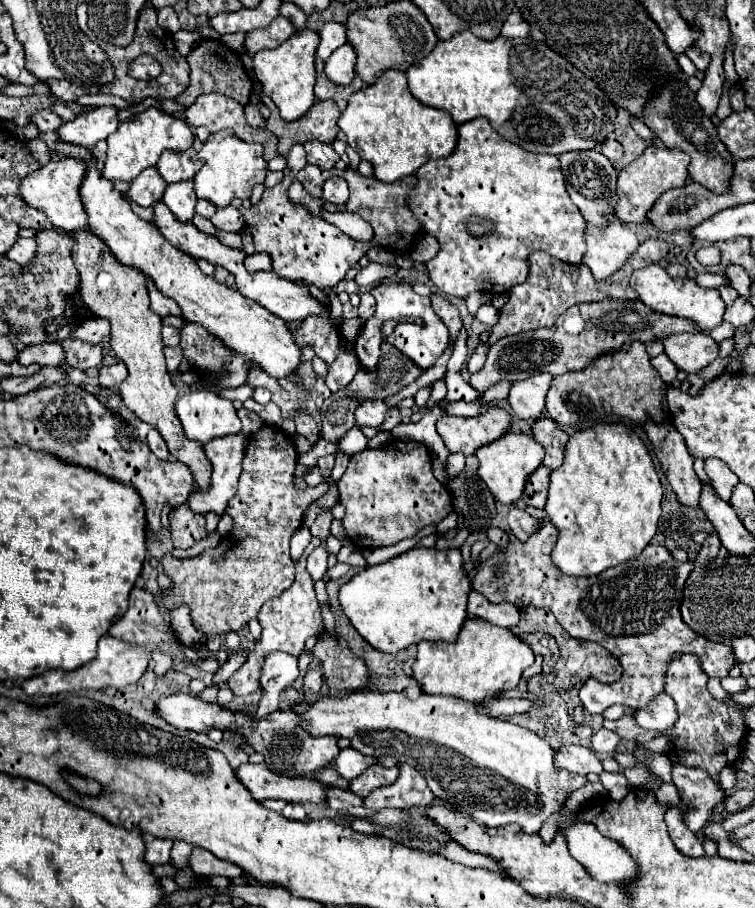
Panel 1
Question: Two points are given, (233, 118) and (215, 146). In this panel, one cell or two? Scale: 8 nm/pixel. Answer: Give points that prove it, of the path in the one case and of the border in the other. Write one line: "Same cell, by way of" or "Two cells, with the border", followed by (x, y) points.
Two cells, with the border (212, 133), (230, 129), (243, 142), (262, 144), (263, 156), (267, 161)

